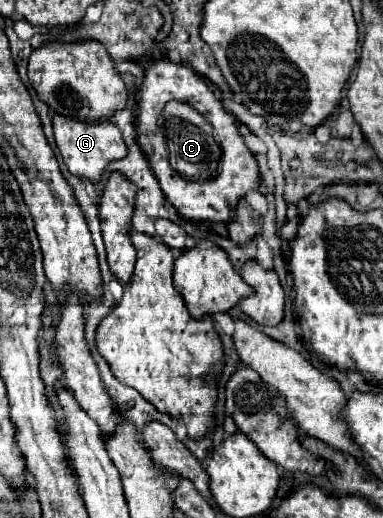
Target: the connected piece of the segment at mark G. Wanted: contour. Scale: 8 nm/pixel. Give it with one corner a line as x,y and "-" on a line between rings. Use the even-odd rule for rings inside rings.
53,114
53,132
55,132
55,144
63,156
65,166
75,176
87,178
91,182
97,182
107,166
107,162
115,158
123,158
127,154
127,146
121,138
121,130
111,120
97,120
97,122
83,122
77,118
67,118
61,114

